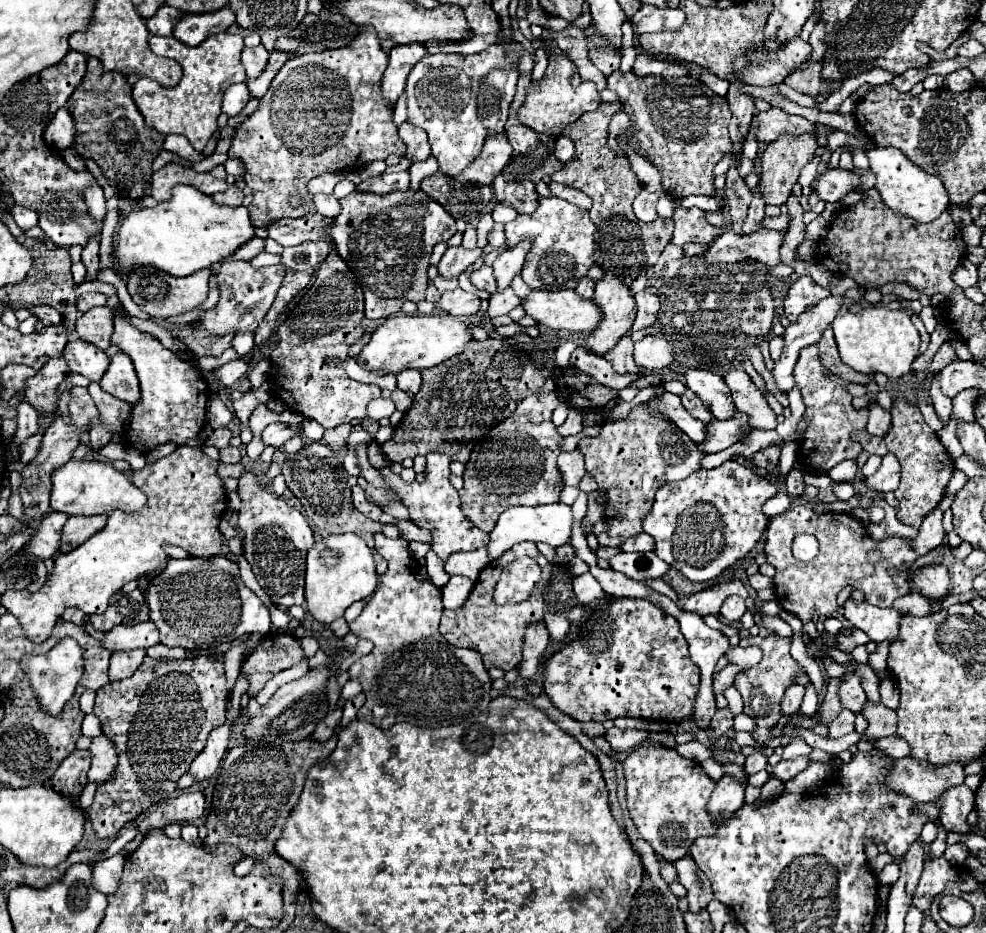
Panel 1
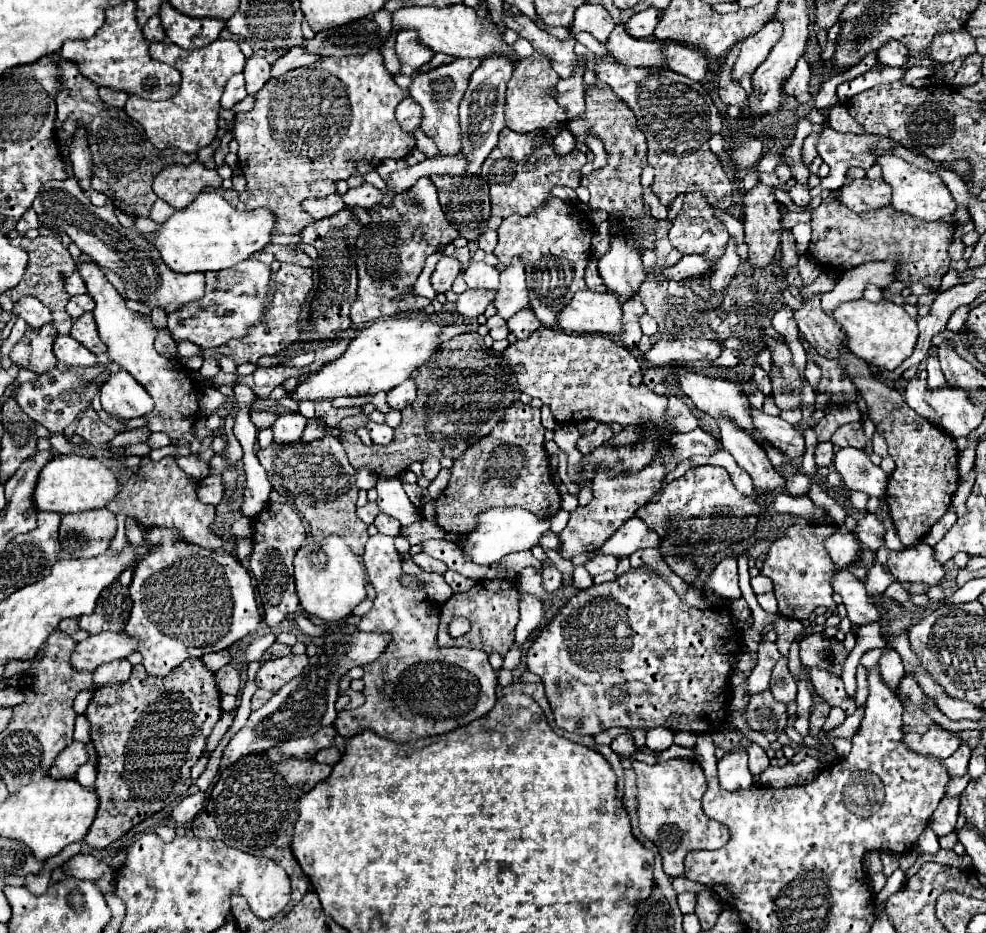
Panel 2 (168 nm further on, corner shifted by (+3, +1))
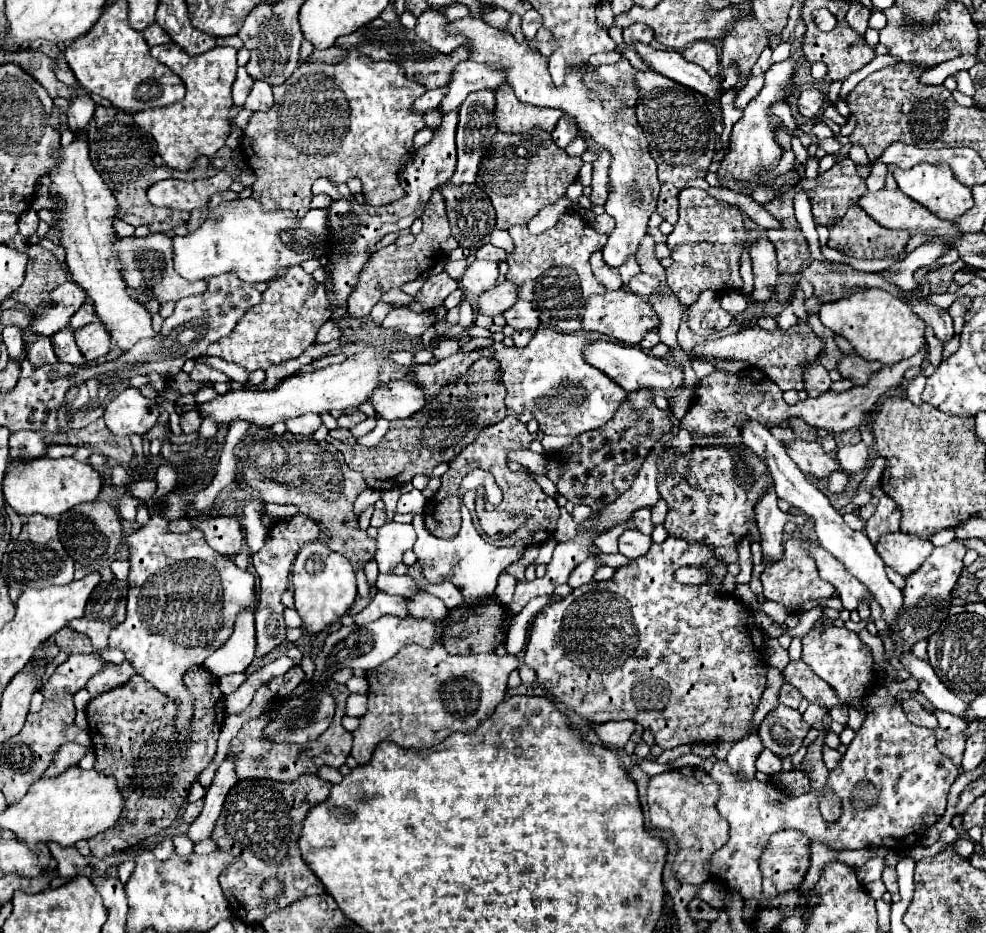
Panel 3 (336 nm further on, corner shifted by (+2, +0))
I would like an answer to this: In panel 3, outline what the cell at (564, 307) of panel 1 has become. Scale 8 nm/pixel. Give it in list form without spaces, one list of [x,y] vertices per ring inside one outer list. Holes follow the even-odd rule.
[[[625,289],[607,291],[603,295],[591,295],[585,305],[583,319],[581,319],[581,329],[605,333],[621,343],[631,343],[631,345],[637,345],[643,339],[643,335],[655,329],[657,325],[659,325],[659,319],[655,311],[649,307],[649,303],[643,301],[639,295],[625,291]]]

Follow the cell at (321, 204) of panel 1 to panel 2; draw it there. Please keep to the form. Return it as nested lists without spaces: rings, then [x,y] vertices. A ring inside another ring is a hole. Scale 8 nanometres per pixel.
[[[330,194],[324,198],[306,198],[306,202],[304,202],[304,210],[308,214],[312,214],[316,220],[336,214],[342,208],[344,208],[344,202],[342,202],[340,194]]]

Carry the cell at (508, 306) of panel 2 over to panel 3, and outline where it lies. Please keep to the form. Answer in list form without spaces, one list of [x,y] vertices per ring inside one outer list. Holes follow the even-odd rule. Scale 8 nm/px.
[[[519,299],[515,303],[515,307],[507,309],[503,313],[507,325],[511,325],[513,329],[537,329],[539,327],[539,311],[533,309],[533,305],[529,301]]]

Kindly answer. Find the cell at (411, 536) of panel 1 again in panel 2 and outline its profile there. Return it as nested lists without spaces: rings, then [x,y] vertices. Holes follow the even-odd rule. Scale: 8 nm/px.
[[[421,552],[412,557],[412,560],[418,565],[421,569],[429,573],[437,573],[444,575],[447,571],[447,566],[439,560],[428,556],[426,553]]]

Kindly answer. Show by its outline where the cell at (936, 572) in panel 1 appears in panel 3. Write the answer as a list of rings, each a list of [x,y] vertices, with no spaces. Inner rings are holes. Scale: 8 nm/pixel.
[[[889,533],[883,535],[877,543],[877,553],[889,565],[893,571],[899,575],[911,575],[923,565],[923,561],[931,555],[933,543],[923,541],[917,535],[907,535],[907,533]]]

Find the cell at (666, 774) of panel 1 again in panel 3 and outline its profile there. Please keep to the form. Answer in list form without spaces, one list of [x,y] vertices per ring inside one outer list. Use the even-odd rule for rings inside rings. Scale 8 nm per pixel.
[[[701,767],[687,769],[669,769],[661,775],[649,779],[647,803],[649,819],[655,829],[669,831],[677,839],[677,855],[671,865],[675,879],[681,883],[701,885],[707,875],[709,857],[721,849],[729,839],[729,823],[717,813],[715,801],[719,797],[717,783]]]

